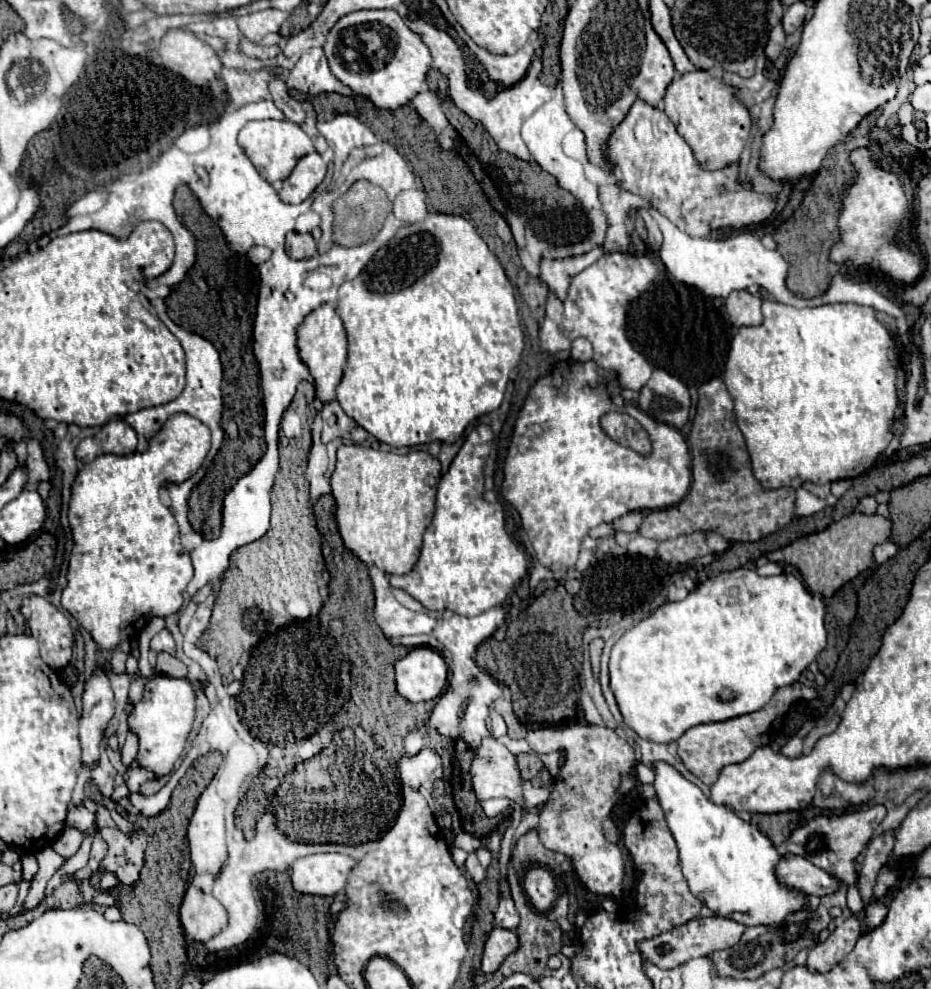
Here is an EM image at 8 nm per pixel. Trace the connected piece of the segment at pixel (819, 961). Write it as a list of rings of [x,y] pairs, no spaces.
[[[851,913],[849,919],[845,919],[839,927],[831,931],[825,943],[817,943],[809,951],[809,959],[807,959],[809,971],[825,973],[833,969],[855,947],[859,935],[861,935],[861,923],[857,915]]]

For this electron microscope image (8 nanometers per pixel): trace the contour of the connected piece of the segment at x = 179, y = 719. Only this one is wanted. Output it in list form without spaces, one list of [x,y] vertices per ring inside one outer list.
[[[155,675],[147,681],[143,699],[133,707],[129,715],[129,727],[139,735],[139,763],[163,777],[173,771],[175,761],[185,749],[185,739],[195,719],[195,687],[187,679],[175,679],[167,675]]]

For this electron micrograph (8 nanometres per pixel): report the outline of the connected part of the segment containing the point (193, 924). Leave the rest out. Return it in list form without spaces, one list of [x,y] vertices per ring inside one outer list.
[[[189,887],[185,891],[179,919],[185,935],[197,943],[207,943],[227,927],[225,907],[213,895],[205,895],[197,887]]]

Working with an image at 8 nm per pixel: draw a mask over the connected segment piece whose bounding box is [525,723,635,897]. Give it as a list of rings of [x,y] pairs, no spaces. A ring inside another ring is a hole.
[[[561,725],[527,733],[535,753],[561,751],[565,763],[545,809],[539,813],[539,839],[545,847],[567,855],[581,883],[597,895],[619,897],[625,877],[625,855],[619,845],[605,839],[601,823],[611,817],[613,805],[635,785],[635,751],[615,731],[597,725]]]

